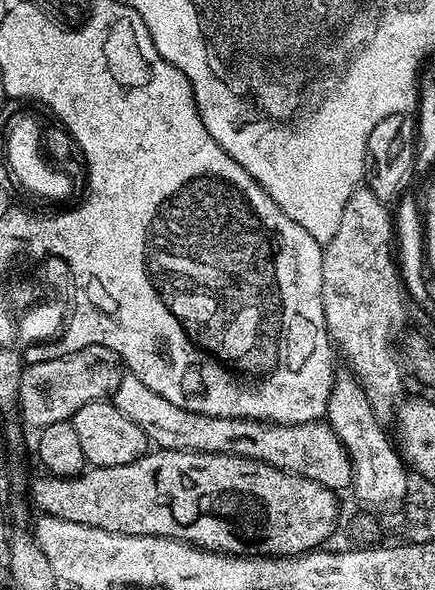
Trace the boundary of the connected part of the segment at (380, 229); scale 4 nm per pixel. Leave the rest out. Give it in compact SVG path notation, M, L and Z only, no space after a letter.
M361 186L352 192L343 208L342 219L334 238L323 245L322 282L324 323L333 345L339 355L341 352L344 356L347 369L366 394L376 417L380 420L386 420L386 417L389 419L404 396L404 368L399 351L396 352L392 342L397 328L404 322L404 288L394 257L394 220L391 211L367 187Z

